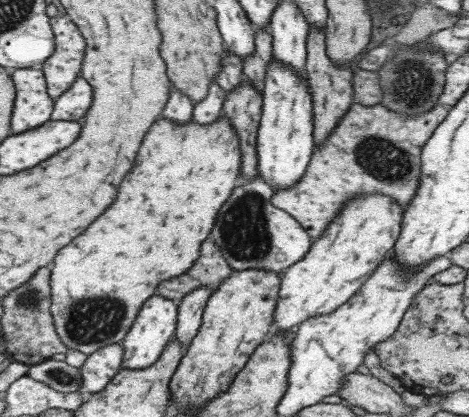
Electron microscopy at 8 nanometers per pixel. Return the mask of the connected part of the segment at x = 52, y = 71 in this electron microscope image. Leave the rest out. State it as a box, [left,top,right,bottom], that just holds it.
[38,17,84,98]

